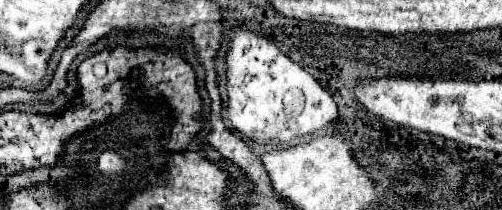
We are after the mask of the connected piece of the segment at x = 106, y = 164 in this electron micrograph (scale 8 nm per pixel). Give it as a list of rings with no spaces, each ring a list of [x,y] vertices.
[[[104,151],[104,153],[100,155],[98,169],[100,169],[104,175],[120,175],[122,169],[124,169],[124,161],[120,159],[118,153],[114,153],[114,151]]]

